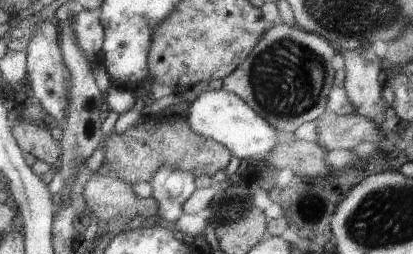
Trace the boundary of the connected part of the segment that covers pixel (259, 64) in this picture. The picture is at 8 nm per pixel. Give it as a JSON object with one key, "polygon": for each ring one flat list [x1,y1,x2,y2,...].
{"polygon":[[280,22,263,34,254,52,233,74,223,79,224,89,246,100,277,130,291,134,328,112,329,94,337,74,333,66,337,53,323,35]]}

